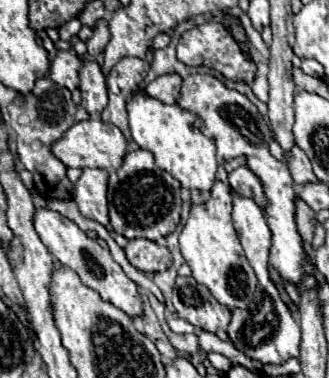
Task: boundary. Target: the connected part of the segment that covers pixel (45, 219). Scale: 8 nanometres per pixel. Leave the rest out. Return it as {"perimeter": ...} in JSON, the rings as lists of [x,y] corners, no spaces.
{"perimeter":[[[38,208],[36,216],[34,216],[34,226],[36,226],[38,236],[46,244],[46,248],[64,266],[74,270],[86,286],[94,288],[102,296],[102,300],[114,304],[116,308],[126,312],[130,318],[144,314],[144,304],[142,304],[142,296],[138,292],[136,282],[132,282],[124,274],[124,270],[112,260],[112,256],[110,256],[110,252],[106,248],[102,248],[96,240],[90,240],[74,222],[70,222],[64,216],[60,216],[58,212],[52,212],[52,210],[46,210],[46,208]]]}

